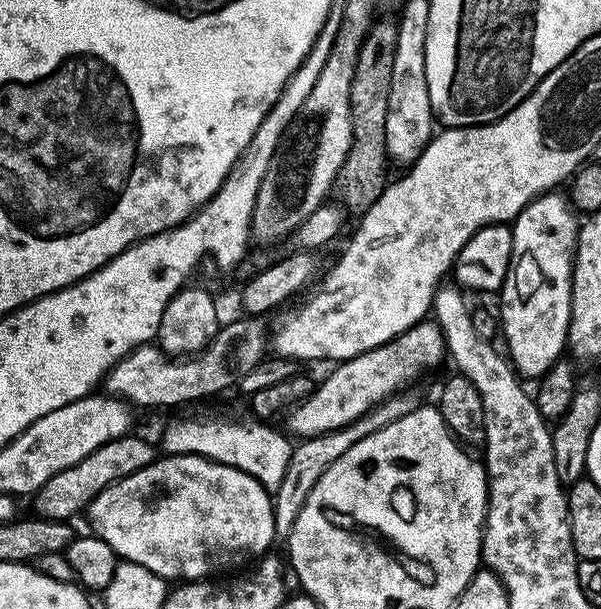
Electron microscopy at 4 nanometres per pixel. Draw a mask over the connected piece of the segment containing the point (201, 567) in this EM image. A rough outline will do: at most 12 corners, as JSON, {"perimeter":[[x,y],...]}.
{"perimeter":[[157,457],[88,507],[91,531],[165,580],[271,544],[246,472]]}

